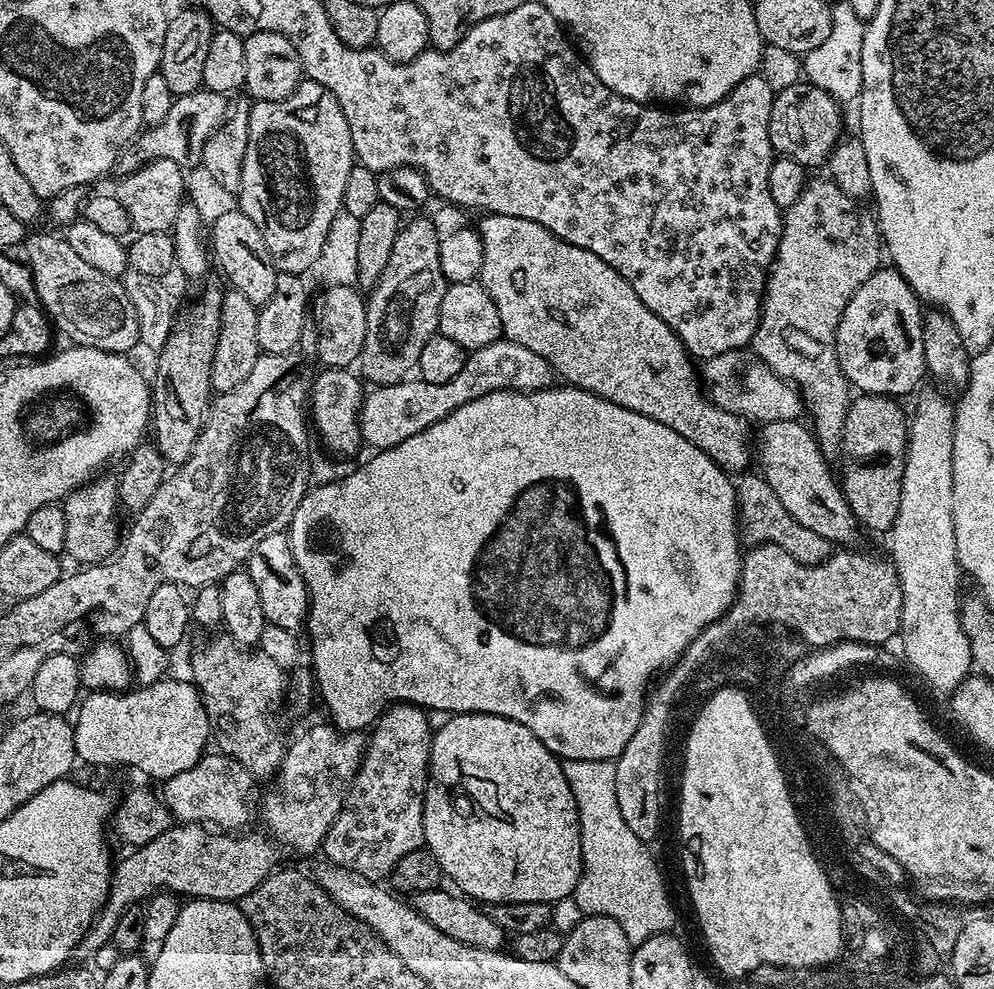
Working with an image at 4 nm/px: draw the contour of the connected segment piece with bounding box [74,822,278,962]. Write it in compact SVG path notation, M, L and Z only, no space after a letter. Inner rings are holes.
M173 823L166 834L158 834L154 842L131 849L125 860L115 861L106 902L96 912L86 934L78 942L75 959L88 962L95 952L111 945L114 926L128 908L135 908L157 892L170 892L180 898L197 900L227 900L239 902L262 883L274 869L276 848L264 836L229 834L224 830L209 830L202 824Z

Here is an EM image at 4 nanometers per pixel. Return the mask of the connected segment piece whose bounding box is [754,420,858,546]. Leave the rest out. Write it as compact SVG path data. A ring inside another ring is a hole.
M783 420L782 422L770 422L761 427L760 441L754 444L754 460L760 463L759 475L763 476L765 482L778 494L782 501L782 506L791 514L797 522L802 522L802 526L814 530L814 534L822 534L822 538L832 541L833 545L844 546L852 536L852 531L857 531L856 519L852 516L852 511L848 505L848 499L844 496L844 489L841 481L832 473L832 468L828 465L825 449L819 440L816 439L813 429L807 423L800 420Z

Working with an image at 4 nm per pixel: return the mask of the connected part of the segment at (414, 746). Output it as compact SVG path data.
M403 702L385 708L370 729L352 788L324 839L322 853L327 863L384 882L406 854L425 847L424 792L433 735L425 709Z

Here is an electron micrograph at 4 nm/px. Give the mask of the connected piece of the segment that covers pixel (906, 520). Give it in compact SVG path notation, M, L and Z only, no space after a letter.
M924 392L919 393L920 401L916 404L916 417L911 417L908 425L908 451L904 454L904 473L902 474L902 502L898 502L898 518L894 518L894 526L889 528L886 533L888 539L888 548L892 551L890 563L896 570L896 577L900 580L900 589L902 590L902 614L900 615L900 630L898 641L904 647L904 656L908 659L908 664L925 680L928 684L933 684L936 688L941 688L945 694L951 693L959 688L963 680L967 680L973 671L974 665L972 655L970 654L970 642L964 633L964 627L960 621L959 611L962 607L962 595L960 596L960 579L962 573L958 554L956 553L956 543L954 542L954 430L956 429L956 410L953 401L948 401L943 396L945 393Z

